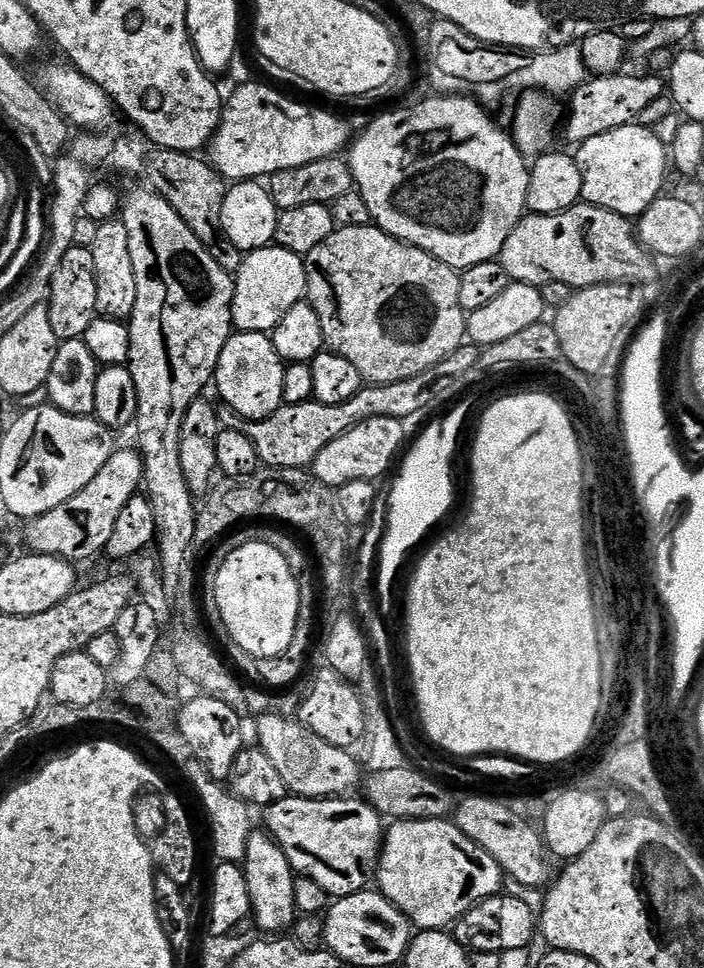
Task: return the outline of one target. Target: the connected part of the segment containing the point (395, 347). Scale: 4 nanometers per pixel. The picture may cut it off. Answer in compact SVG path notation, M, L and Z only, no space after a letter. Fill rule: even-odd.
M371 223L350 226L349 228L340 226L330 234L330 238L326 238L326 242L314 246L314 250L308 252L308 255L304 257L304 266L308 269L307 303L320 306L328 304L320 312L320 320L324 324L324 343L336 355L346 358L346 362L350 362L350 366L354 366L354 370L358 370L361 381L367 382L369 385L406 382L434 366L438 366L438 362L450 358L450 354L465 347L468 321L462 310L462 302L458 298L460 272L450 267L446 262L434 258L429 252L423 252L421 248L416 248L413 244L406 244L403 240L396 240L389 232L384 232Z

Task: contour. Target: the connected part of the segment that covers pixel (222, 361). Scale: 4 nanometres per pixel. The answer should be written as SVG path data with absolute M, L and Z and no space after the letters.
M233 331L222 350L222 358L218 358L214 388L220 391L220 396L247 422L259 422L267 416L273 416L284 404L284 370L286 361L274 350L274 342L267 332Z

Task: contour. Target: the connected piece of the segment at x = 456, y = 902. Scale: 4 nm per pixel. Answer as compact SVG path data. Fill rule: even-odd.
M445 818L442 820L398 820L387 825L384 842L380 850L380 862L376 865L376 875L374 877L375 883L378 885L378 891L386 899L398 908L400 912L407 916L417 929L447 929L447 924L452 924L463 918L468 911L476 905L495 897L502 888L502 873L498 862L492 857L489 852L482 850L482 846L478 846L470 838L466 838L466 834L462 834L462 830L451 819Z

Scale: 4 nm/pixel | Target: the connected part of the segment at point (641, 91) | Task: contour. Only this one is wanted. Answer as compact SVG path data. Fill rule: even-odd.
M615 74L588 78L571 93L572 100L566 104L566 128L568 124L568 140L572 146L585 144L598 134L606 134L618 126L626 126L641 119L640 115L659 98L665 95L665 81L656 76L622 76Z

